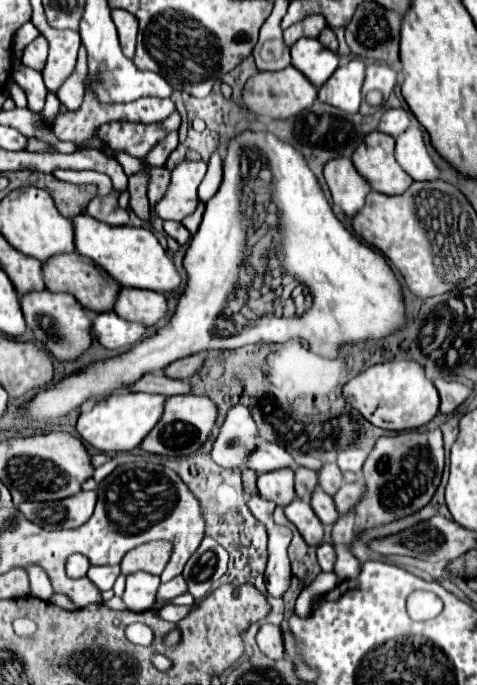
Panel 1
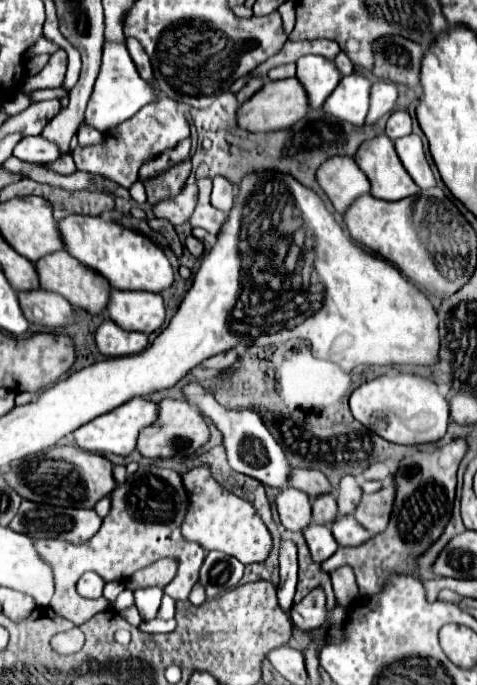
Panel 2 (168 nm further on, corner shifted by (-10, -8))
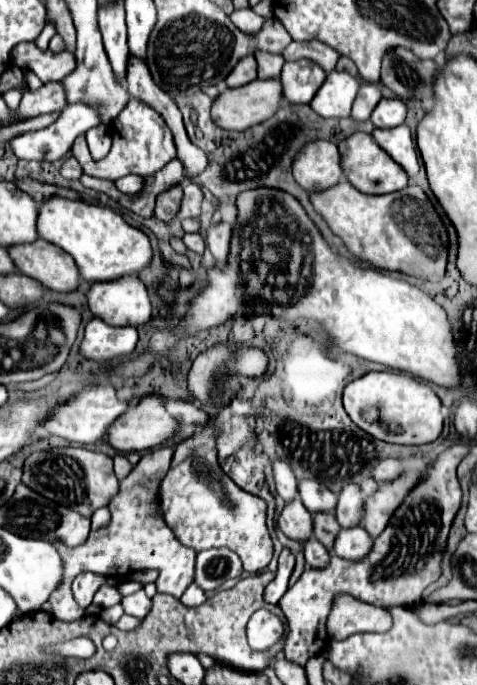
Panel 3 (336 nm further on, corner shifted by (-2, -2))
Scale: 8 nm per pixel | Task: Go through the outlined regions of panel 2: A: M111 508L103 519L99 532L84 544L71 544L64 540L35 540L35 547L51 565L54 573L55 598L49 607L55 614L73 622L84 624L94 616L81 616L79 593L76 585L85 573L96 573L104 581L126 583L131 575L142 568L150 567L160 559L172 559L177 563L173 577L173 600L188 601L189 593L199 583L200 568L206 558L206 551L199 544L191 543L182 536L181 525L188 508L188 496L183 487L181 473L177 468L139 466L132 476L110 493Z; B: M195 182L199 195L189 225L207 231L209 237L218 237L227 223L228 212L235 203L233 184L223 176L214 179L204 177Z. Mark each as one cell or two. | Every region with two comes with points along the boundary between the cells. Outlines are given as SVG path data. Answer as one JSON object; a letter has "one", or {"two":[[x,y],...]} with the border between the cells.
{"A":"one","B":{"two":[[212,179],[209,200],[214,206],[227,213]]}}

